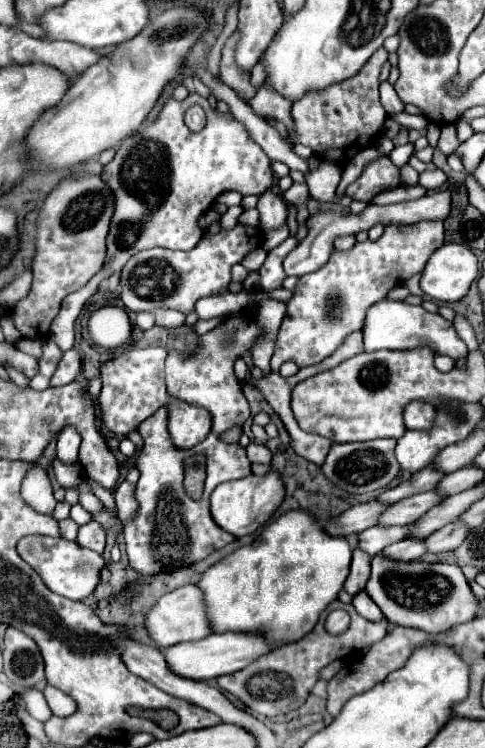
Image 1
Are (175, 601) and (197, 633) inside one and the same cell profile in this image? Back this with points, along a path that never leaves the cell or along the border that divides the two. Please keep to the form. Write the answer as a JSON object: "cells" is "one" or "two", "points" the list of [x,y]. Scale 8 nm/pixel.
{"cells":"one","points":[[189,614]]}

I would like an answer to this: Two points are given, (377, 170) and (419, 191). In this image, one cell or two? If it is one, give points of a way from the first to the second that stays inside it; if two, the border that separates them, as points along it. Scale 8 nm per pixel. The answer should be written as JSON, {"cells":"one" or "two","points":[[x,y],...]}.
{"cells":"two","points":[[370,203],[376,195],[381,194],[383,191],[388,189],[396,189],[401,185]]}

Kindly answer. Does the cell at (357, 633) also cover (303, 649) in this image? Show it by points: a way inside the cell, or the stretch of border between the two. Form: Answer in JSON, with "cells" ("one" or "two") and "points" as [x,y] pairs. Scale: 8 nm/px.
{"cells":"one","points":[[330,640]]}

